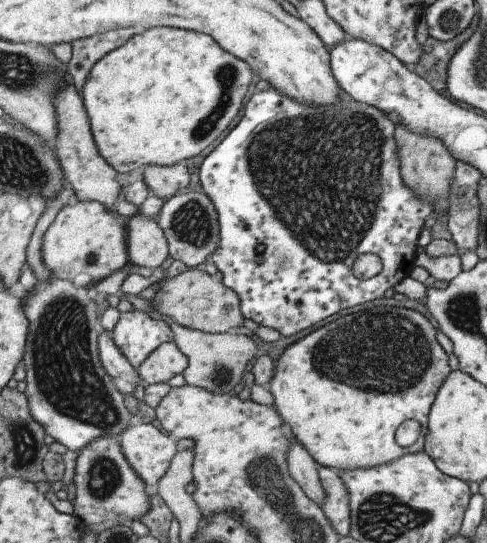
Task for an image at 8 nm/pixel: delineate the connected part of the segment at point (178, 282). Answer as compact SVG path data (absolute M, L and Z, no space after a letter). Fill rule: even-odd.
M187 268L176 276L165 277L154 284L157 284L158 289L154 297L149 299L149 305L154 312L168 317L181 327L215 334L229 331L243 323L237 295L227 289L217 276L211 277L202 270Z

